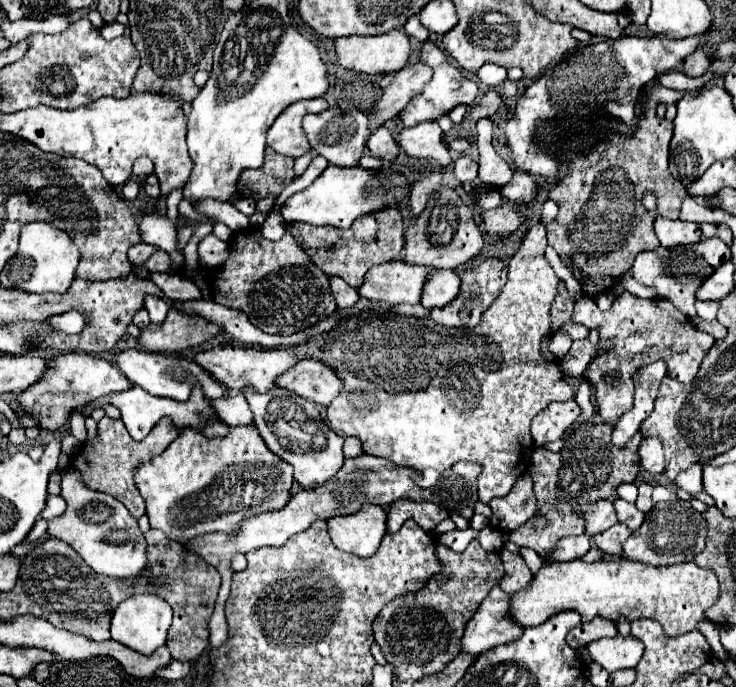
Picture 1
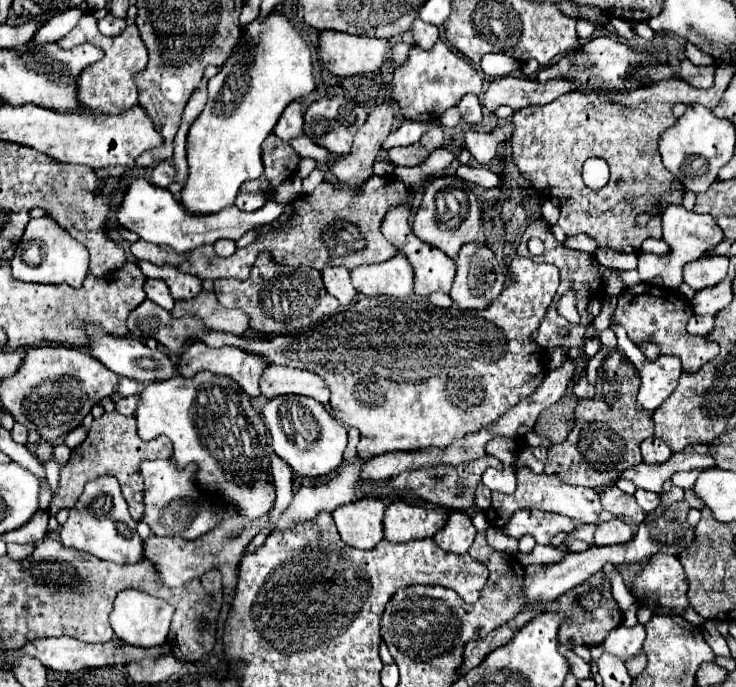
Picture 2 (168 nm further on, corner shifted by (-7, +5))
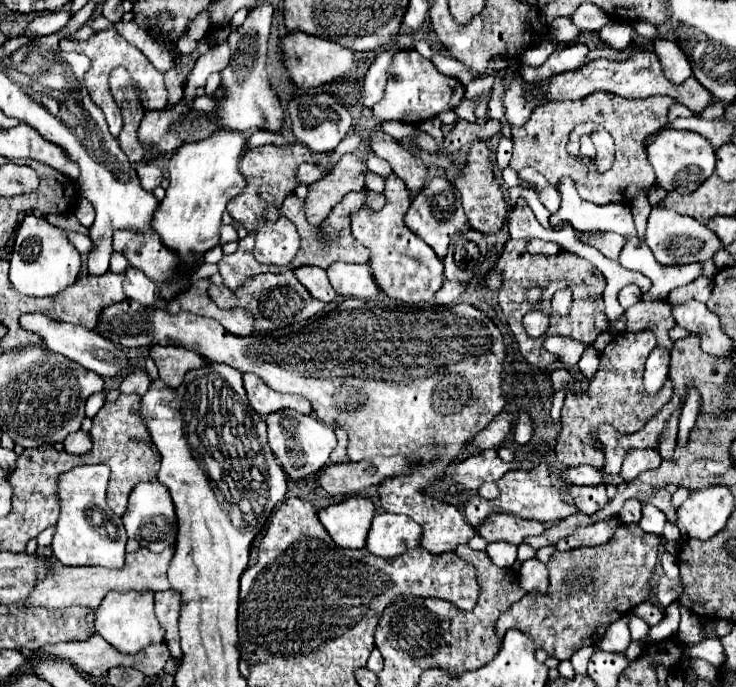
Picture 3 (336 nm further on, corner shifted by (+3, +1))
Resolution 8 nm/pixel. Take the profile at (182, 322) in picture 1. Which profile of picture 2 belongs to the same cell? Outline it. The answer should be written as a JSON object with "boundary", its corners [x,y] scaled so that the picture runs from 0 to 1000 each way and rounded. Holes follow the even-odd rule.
{"boundary":[[[279,421],[257,438],[238,438],[232,459],[235,461],[268,459],[270,464],[279,467],[284,479],[311,482],[319,488],[330,488],[338,476],[338,464],[327,450],[306,450],[303,444],[298,444],[292,426]]]}

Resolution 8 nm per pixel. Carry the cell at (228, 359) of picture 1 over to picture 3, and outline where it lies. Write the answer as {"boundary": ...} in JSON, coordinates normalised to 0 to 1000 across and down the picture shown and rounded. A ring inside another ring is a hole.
{"boundary":[[[205,505],[205,520],[216,537],[219,555],[224,555],[230,563],[243,563],[249,557],[249,546],[260,537],[276,534],[276,523],[254,511],[249,505]]]}

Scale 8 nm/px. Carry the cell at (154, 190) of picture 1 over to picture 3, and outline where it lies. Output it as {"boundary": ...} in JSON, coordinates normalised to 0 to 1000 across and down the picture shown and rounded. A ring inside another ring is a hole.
{"boundary":[[[192,237],[189,246],[186,246],[186,255],[189,255],[192,272],[197,272],[200,278],[208,278],[208,275],[216,272],[219,263],[221,263],[221,252],[219,252],[219,246],[211,243],[208,237]]]}

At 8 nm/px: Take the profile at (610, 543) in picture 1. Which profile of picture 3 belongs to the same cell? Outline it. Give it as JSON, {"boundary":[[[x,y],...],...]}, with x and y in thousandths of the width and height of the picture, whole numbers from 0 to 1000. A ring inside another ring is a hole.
{"boundary":[[[827,755],[827,758],[817,758],[808,764],[800,764],[795,770],[784,770],[784,776],[762,785],[757,790],[760,802],[776,802],[776,799],[787,799],[787,796],[811,796],[819,793],[822,787],[827,787],[836,776],[836,770],[844,764],[844,758]]]}

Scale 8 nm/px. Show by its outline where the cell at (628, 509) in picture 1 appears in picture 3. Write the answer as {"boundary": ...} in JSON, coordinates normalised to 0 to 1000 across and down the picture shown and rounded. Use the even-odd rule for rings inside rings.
{"boundary":[[[776,706],[773,721],[776,721],[779,732],[784,735],[784,741],[789,747],[798,747],[798,750],[806,750],[808,744],[819,741],[825,735],[825,729],[827,729],[827,723],[822,718],[822,706],[811,706],[811,709]]]}

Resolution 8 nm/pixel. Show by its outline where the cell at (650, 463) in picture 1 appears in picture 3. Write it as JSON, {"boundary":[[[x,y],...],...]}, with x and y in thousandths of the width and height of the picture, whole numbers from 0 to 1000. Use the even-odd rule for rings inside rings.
{"boundary":[[[855,654],[841,691],[849,700],[855,700],[874,686],[895,680],[895,674],[898,674],[898,662],[893,659],[893,654]]]}

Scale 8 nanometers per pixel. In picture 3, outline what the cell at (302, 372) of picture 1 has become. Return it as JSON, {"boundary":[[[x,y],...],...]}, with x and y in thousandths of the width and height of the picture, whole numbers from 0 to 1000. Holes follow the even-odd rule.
{"boundary":[[[333,543],[330,546],[330,557],[333,557],[333,569],[336,569],[336,578],[338,578],[338,587],[352,604],[365,604],[365,601],[371,601],[376,595],[387,595],[387,592],[401,595],[401,598],[414,601],[414,604],[425,601],[425,592],[423,592],[423,587],[414,578],[395,575],[395,572],[382,575],[382,572],[371,569],[346,543]]]}

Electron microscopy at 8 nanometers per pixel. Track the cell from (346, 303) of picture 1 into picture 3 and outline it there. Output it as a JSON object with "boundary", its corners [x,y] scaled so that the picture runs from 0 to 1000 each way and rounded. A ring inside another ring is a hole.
{"boundary":[[[409,389],[401,394],[404,406],[420,421],[420,426],[439,438],[439,441],[450,441],[458,435],[458,426],[452,421],[452,415],[444,406],[444,394],[442,392],[431,392],[431,389]]]}

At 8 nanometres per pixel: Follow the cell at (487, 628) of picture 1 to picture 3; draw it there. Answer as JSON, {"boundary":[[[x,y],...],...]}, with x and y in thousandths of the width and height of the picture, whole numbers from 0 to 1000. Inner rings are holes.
{"boundary":[[[730,811],[727,814],[716,814],[708,822],[705,846],[708,846],[708,854],[716,863],[721,863],[721,860],[743,863],[743,854],[746,854],[746,831],[743,831],[743,822],[735,820]]]}

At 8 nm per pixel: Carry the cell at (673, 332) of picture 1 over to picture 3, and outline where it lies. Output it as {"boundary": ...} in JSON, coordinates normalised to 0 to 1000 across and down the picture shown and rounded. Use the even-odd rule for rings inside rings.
{"boundary":[[[868,438],[849,453],[852,470],[849,482],[887,482],[893,491],[893,502],[912,511],[914,496],[909,493],[909,482],[920,473],[912,459],[912,444],[906,438]]]}

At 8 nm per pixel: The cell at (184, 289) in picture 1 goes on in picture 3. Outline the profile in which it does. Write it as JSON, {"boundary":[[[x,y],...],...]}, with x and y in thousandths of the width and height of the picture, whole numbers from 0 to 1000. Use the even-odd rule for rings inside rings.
{"boundary":[[[154,365],[154,368],[151,368],[151,394],[154,394],[154,397],[167,397],[173,389],[175,389],[175,380],[173,380],[164,368]]]}

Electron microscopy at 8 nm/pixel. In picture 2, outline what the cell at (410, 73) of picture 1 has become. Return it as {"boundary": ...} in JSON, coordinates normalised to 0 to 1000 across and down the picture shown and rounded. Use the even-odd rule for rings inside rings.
{"boundary":[[[518,153],[507,164],[501,164],[496,182],[488,188],[488,194],[482,194],[482,205],[480,205],[477,223],[471,229],[458,229],[452,234],[452,240],[450,240],[450,246],[447,246],[450,252],[455,252],[455,258],[461,258],[461,263],[466,263],[466,272],[455,269],[455,275],[469,275],[469,272],[477,272],[477,269],[496,266],[507,255],[510,229],[515,226],[518,208],[520,208],[520,202],[529,197],[529,191],[534,185],[534,170],[537,170],[537,162],[534,162],[531,153]]]}

